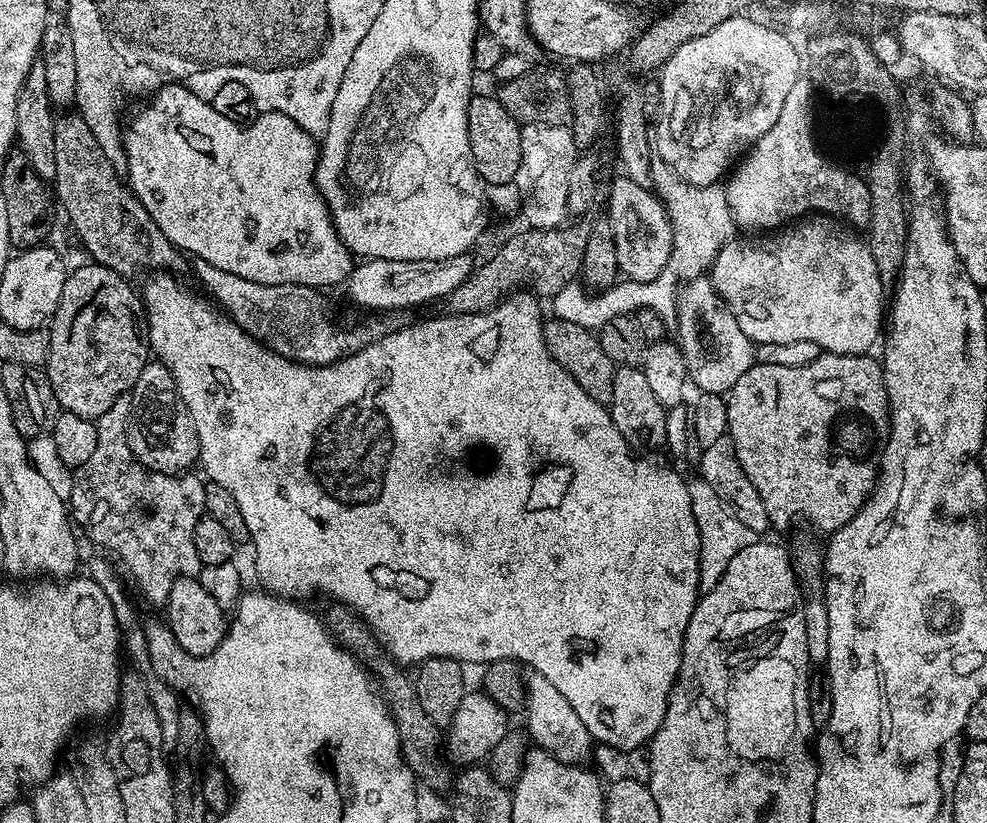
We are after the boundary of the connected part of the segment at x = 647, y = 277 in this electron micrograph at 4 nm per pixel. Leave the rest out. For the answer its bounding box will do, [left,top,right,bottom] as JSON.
[606,175,672,283]

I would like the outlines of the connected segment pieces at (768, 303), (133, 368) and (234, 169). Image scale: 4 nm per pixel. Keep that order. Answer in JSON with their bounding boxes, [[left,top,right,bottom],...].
[[710,214,886,356],[46,262,150,420],[122,84,354,290]]

